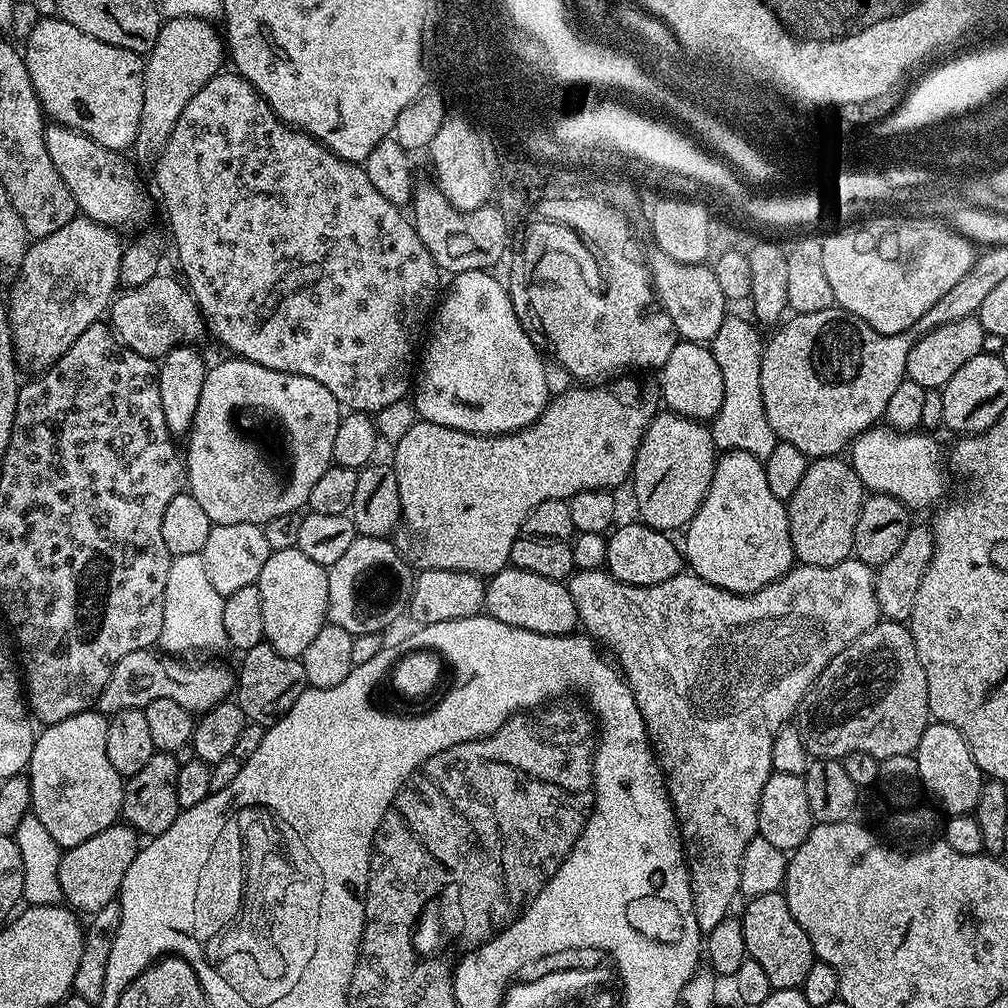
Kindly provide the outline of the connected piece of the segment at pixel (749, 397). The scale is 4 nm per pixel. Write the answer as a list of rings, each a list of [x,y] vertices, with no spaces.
[[[725,315],[718,334],[710,342],[714,362],[722,369],[722,383],[726,385],[726,394],[722,398],[722,410],[718,410],[715,420],[711,421],[712,441],[717,449],[724,452],[745,452],[754,454],[764,462],[774,450],[777,438],[766,422],[766,410],[762,406],[760,393],[760,367],[762,366],[762,336],[756,333],[757,325],[751,319]]]

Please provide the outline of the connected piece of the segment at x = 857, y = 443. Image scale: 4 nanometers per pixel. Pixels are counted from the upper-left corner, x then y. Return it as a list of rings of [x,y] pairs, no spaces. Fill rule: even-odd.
[[[873,426],[850,445],[852,469],[869,493],[881,492],[898,498],[909,510],[928,508],[936,503],[939,505],[940,460],[936,457],[936,444],[928,436],[931,435],[920,430],[891,430],[886,426]]]

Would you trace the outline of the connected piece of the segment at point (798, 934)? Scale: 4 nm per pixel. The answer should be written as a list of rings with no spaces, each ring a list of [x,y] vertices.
[[[780,892],[754,896],[747,903],[742,923],[748,956],[758,962],[762,970],[766,970],[766,978],[770,978],[770,986],[774,990],[799,988],[806,978],[806,973],[810,971],[810,966],[817,961],[806,930],[802,930],[798,922],[794,922],[794,914],[790,914],[790,906]]]

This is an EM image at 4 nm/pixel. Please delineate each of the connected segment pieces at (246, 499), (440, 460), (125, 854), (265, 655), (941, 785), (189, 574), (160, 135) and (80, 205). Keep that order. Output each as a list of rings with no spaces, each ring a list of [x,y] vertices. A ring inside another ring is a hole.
[[[228,358],[207,369],[202,398],[194,414],[192,429],[186,433],[186,488],[206,510],[213,524],[259,524],[278,514],[300,512],[314,490],[314,482],[332,467],[334,434],[338,434],[340,403],[314,378],[270,370],[243,358]]]
[[[624,374],[621,375],[619,378],[609,379],[607,382],[601,383],[599,386],[573,386],[571,388],[568,388],[562,393],[553,395],[547,403],[547,408],[532,424],[526,425],[525,428],[520,428],[516,432],[507,432],[504,435],[480,435],[478,433],[468,433],[458,429],[450,429],[442,425],[434,425],[431,424],[430,421],[426,421],[423,419],[421,419],[414,426],[410,426],[410,430],[406,430],[406,434],[402,434],[402,438],[398,441],[395,441],[393,448],[396,449],[393,450],[392,457],[390,457],[390,463],[394,470],[394,474],[397,475],[398,498],[400,499],[400,521],[398,527],[394,532],[394,543],[396,545],[396,549],[400,552],[400,557],[402,557],[407,564],[409,564],[413,569],[416,570],[423,570],[425,568],[433,568],[434,570],[458,570],[459,572],[469,572],[470,574],[474,574],[475,576],[479,576],[481,578],[490,578],[495,572],[501,572],[503,568],[509,567],[508,559],[510,558],[510,546],[523,533],[526,518],[530,514],[530,510],[534,510],[534,506],[538,506],[538,502],[546,502],[547,500],[569,501],[572,499],[572,497],[577,496],[580,492],[602,492],[605,490],[616,490],[616,487],[618,487],[619,484],[623,482],[623,480],[625,483],[625,481],[627,481],[632,475],[632,467],[634,466],[634,462],[636,461],[638,446],[640,445],[640,443],[642,442],[642,438],[646,434],[646,430],[650,426],[650,422],[656,419],[658,415],[657,393],[653,391],[653,389],[652,393],[650,389],[643,388],[643,386],[640,385],[639,382],[636,381],[635,378],[632,376],[635,375]]]
[[[117,822],[94,834],[94,838],[86,838],[86,842],[67,849],[58,866],[58,882],[62,886],[64,900],[80,914],[91,914],[113,903],[119,897],[126,870],[130,870],[130,862],[134,862],[141,847],[142,840],[136,829]]]
[[[262,643],[258,646],[254,646],[250,651],[243,653],[242,659],[244,660],[240,664],[240,672],[238,668],[238,675],[234,680],[234,700],[235,703],[240,705],[240,709],[242,710],[242,714],[244,715],[245,721],[250,724],[263,724],[265,726],[273,724],[275,720],[280,720],[285,716],[285,714],[290,710],[290,706],[294,706],[294,702],[298,702],[298,698],[304,692],[305,688],[309,687],[308,680],[306,678],[306,670],[303,669],[301,661],[297,659],[295,656],[283,656],[282,654],[278,654],[278,650],[274,650],[271,648],[268,643]]]
[[[939,722],[929,723],[928,730],[922,734],[914,755],[918,762],[918,774],[920,775],[921,785],[926,786],[927,795],[929,792],[945,808],[945,813],[971,813],[975,809],[980,797],[982,773],[970,754],[970,746],[966,746],[966,738],[962,738],[962,734],[958,734],[958,730],[954,730],[954,726]]]
[[[186,554],[175,557],[166,578],[164,621],[158,644],[165,653],[212,652],[215,648],[229,647],[226,626],[222,626],[224,597],[210,586],[203,555]]]
[[[174,16],[161,23],[156,44],[144,60],[142,118],[134,145],[138,159],[151,161],[159,153],[178,122],[178,114],[186,110],[186,102],[225,67],[226,44],[215,27],[213,21],[193,16]]]
[[[63,126],[45,127],[44,142],[54,170],[58,170],[62,182],[66,182],[77,209],[89,220],[120,230],[123,224],[132,224],[139,218],[148,196],[139,174],[128,165],[124,157],[127,155],[95,144],[88,136]]]

